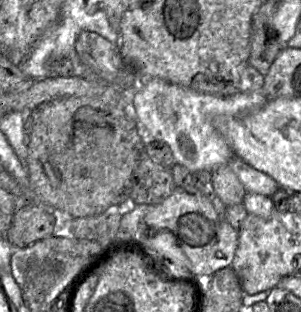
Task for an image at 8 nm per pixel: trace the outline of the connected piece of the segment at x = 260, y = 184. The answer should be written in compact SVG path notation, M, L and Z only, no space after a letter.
M234 154L227 165L236 174L247 193L260 194L270 198L280 188L272 177L251 167Z

